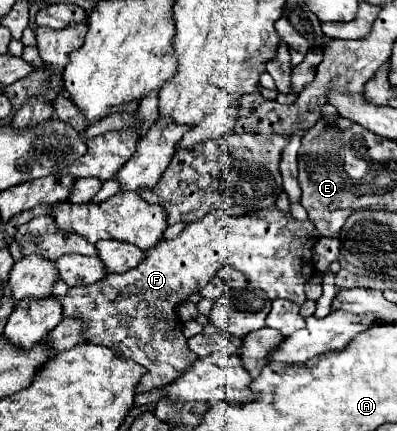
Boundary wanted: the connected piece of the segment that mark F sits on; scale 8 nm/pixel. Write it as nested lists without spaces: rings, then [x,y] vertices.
[[[275,206],[245,216],[229,216],[227,212],[217,210],[193,224],[187,224],[187,228],[177,238],[161,240],[157,246],[145,250],[143,262],[139,262],[139,266],[131,268],[129,272],[107,274],[95,284],[69,288],[65,296],[55,296],[55,300],[61,302],[65,318],[83,318],[85,342],[107,346],[119,352],[121,358],[135,360],[147,370],[137,386],[137,394],[145,394],[153,388],[161,388],[173,382],[183,370],[187,370],[197,360],[197,354],[191,354],[191,348],[187,346],[187,340],[183,336],[183,322],[177,316],[177,308],[179,304],[183,304],[183,300],[207,286],[207,282],[217,274],[217,270],[221,270],[223,266],[233,266],[245,274],[247,282],[253,288],[265,290],[271,300],[285,298],[303,304],[307,300],[303,286],[313,276],[311,254],[317,238],[319,232],[309,220],[299,222],[291,214],[279,214]]]

